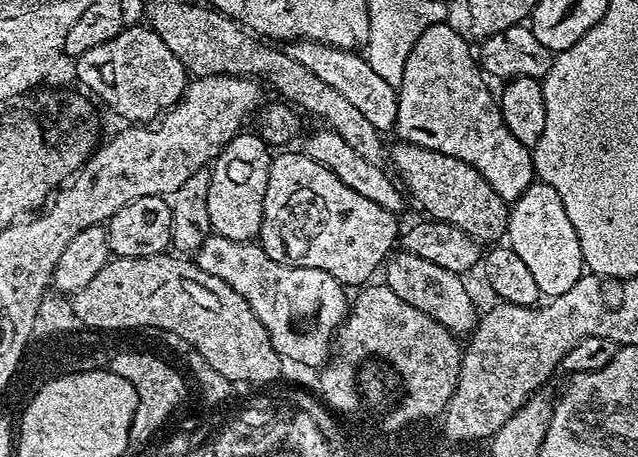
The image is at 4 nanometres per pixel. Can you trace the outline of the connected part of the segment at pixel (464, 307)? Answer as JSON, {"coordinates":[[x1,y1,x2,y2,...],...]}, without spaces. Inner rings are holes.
{"coordinates":[[398,250,387,259,384,265,386,284,395,301,416,306,416,310,424,310,436,322,455,334,469,334,474,331,480,319,479,309,474,309,470,301,470,292,461,275,444,266,436,266,436,262,428,262,428,258,420,258,405,250]]}

